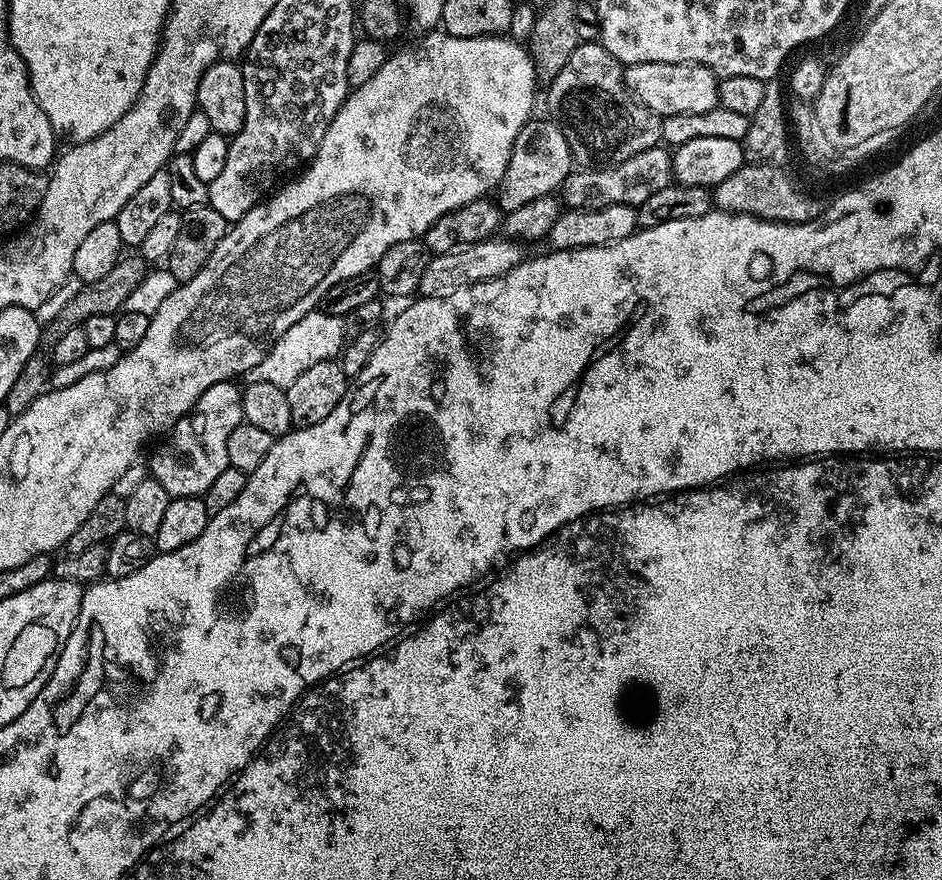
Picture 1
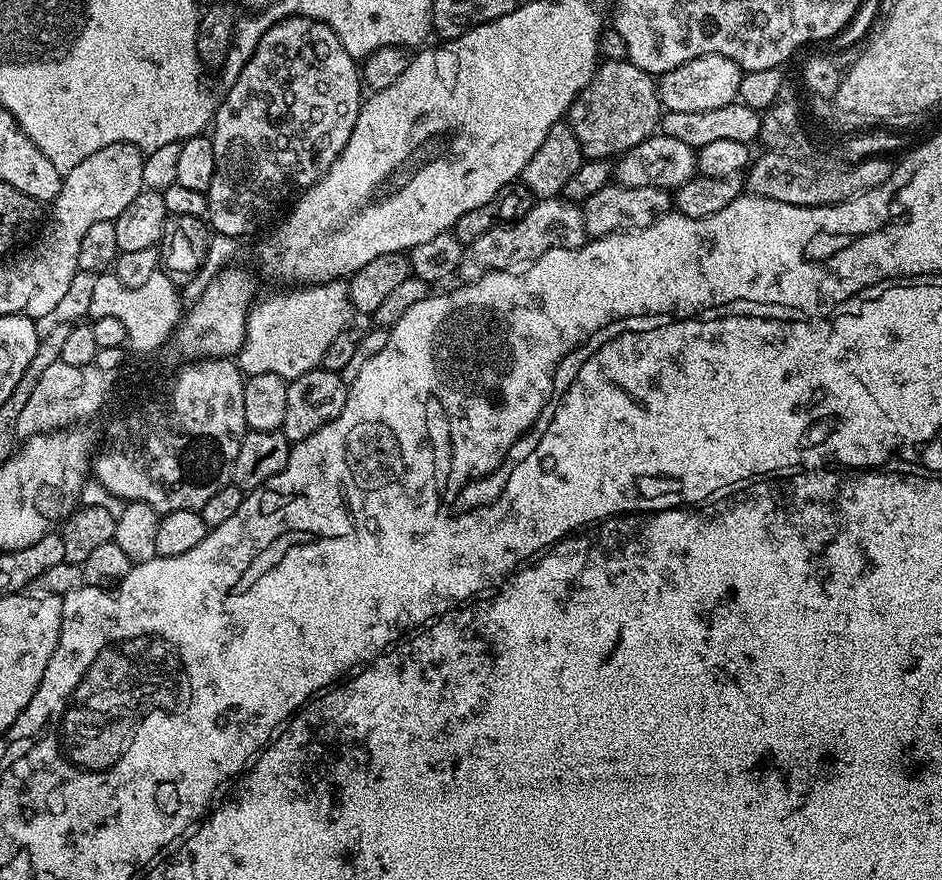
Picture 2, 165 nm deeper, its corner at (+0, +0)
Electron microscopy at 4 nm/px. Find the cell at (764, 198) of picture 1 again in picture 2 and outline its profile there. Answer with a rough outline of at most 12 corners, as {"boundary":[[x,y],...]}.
{"boundary":[[757,155],[751,195],[790,206],[841,204],[882,186],[888,165],[817,171]]}

